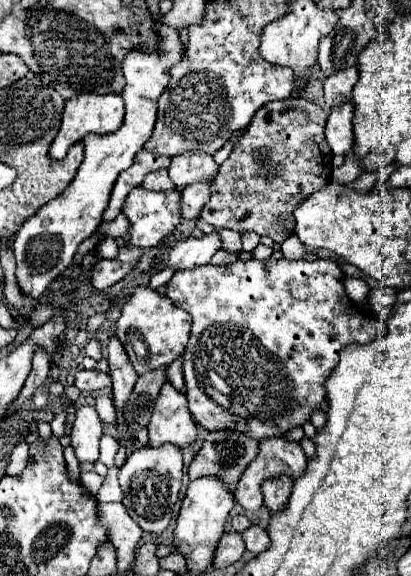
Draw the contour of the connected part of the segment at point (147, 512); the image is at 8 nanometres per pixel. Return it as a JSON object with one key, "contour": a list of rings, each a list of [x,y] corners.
{"contour":[[[164,444],[162,448],[136,448],[130,452],[126,464],[120,468],[120,486],[124,492],[122,504],[128,508],[128,514],[138,522],[144,532],[164,532],[172,520],[172,508],[178,500],[182,486],[182,452],[178,446]]]}

